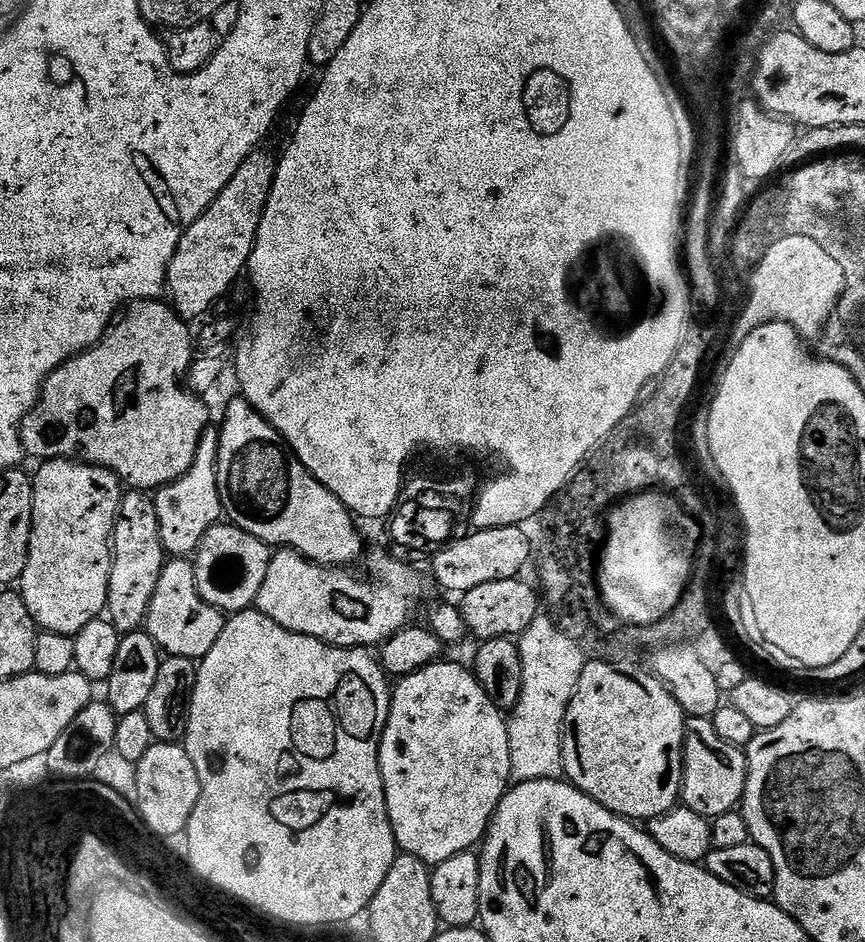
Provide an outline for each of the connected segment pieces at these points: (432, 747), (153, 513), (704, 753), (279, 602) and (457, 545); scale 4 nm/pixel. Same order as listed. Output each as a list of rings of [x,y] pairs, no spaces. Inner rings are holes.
[[[437,662],[427,664],[422,670],[418,670],[409,676],[399,677],[391,689],[392,705],[386,722],[386,730],[382,734],[380,743],[380,773],[384,783],[386,794],[386,806],[388,817],[392,823],[392,829],[396,835],[396,847],[405,856],[416,856],[429,866],[435,866],[446,862],[446,858],[454,858],[454,854],[462,854],[473,847],[472,840],[479,841],[488,830],[488,823],[496,812],[496,807],[502,802],[505,792],[510,787],[512,780],[512,767],[510,766],[510,738],[508,737],[508,721],[505,713],[490,702],[486,690],[476,681],[475,672],[464,668],[460,664],[444,664]]]
[[[125,491],[120,497],[116,525],[112,528],[112,569],[106,609],[106,618],[121,634],[139,632],[145,627],[150,598],[154,598],[165,563],[155,499],[146,492]]]
[[[688,716],[685,719],[684,777],[680,791],[683,807],[709,818],[735,812],[741,807],[747,777],[748,758],[744,748],[725,742],[718,730],[714,730],[709,717]]]
[[[291,550],[273,551],[270,570],[266,570],[266,578],[262,582],[262,590],[258,590],[254,607],[257,612],[266,614],[266,618],[274,618],[278,626],[306,634],[310,638],[318,638],[333,648],[375,649],[413,623],[412,615],[424,596],[424,580],[412,569],[415,567],[411,563],[395,555],[387,556],[384,552],[376,552],[372,560],[373,580],[359,580],[343,567],[316,564]]]
[[[523,527],[482,528],[469,531],[469,536],[453,539],[444,545],[435,556],[431,557],[432,572],[436,580],[448,592],[463,594],[482,586],[485,582],[514,580],[534,556],[534,544],[524,533]]]

